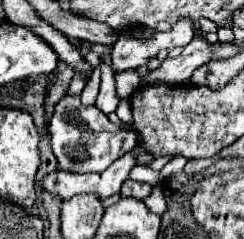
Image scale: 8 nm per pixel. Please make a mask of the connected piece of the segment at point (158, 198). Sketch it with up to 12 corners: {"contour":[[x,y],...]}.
{"contour":[[153,187],[143,201],[155,215],[165,211],[163,189]]}

